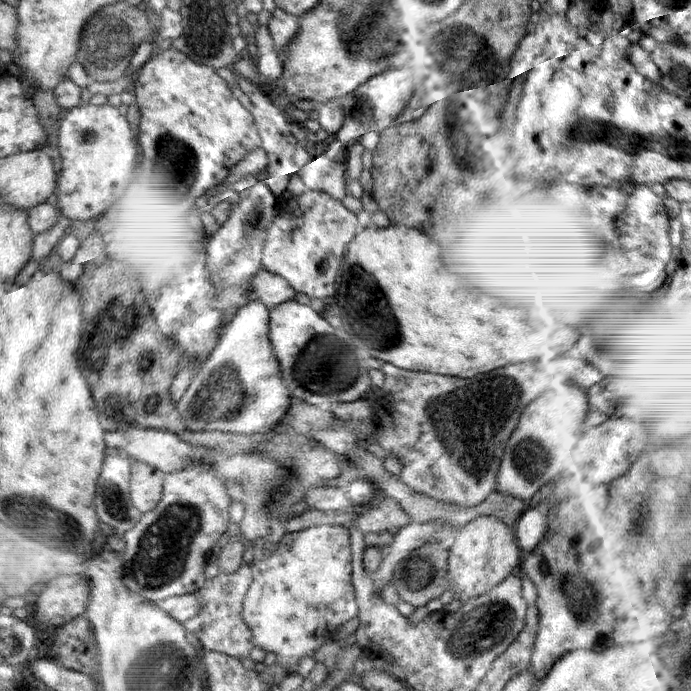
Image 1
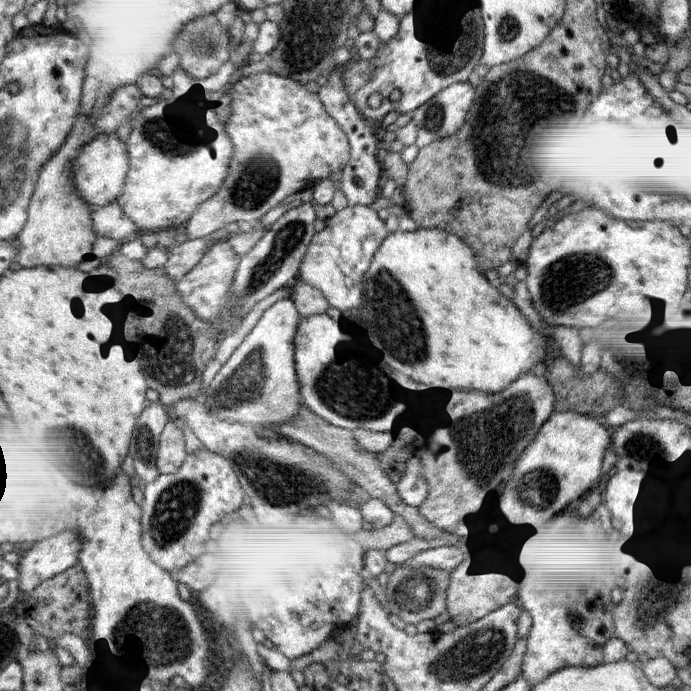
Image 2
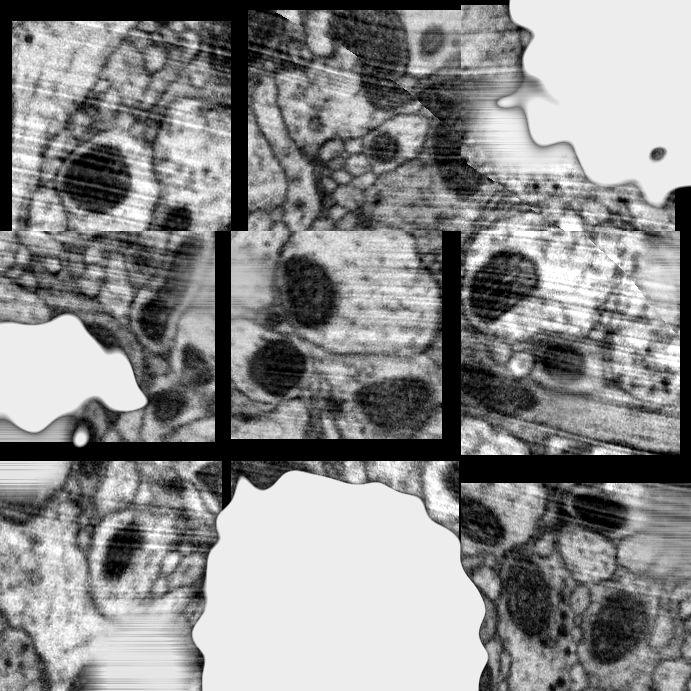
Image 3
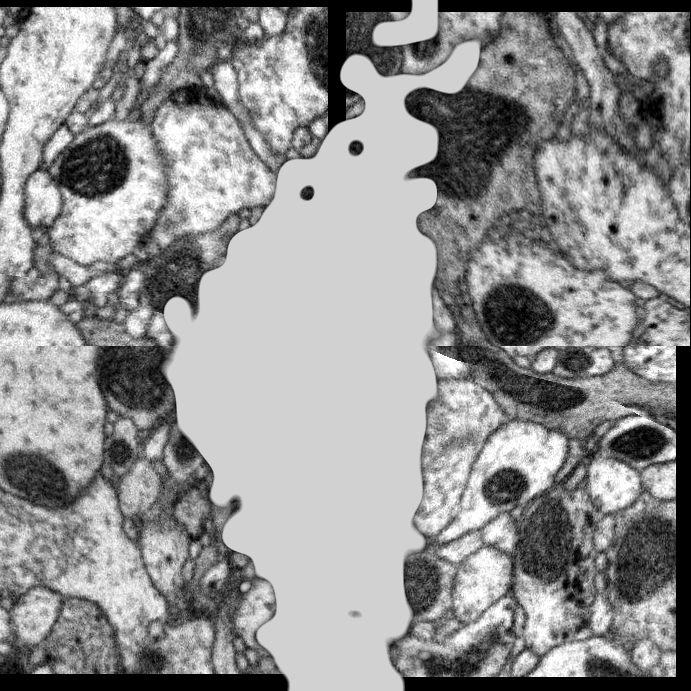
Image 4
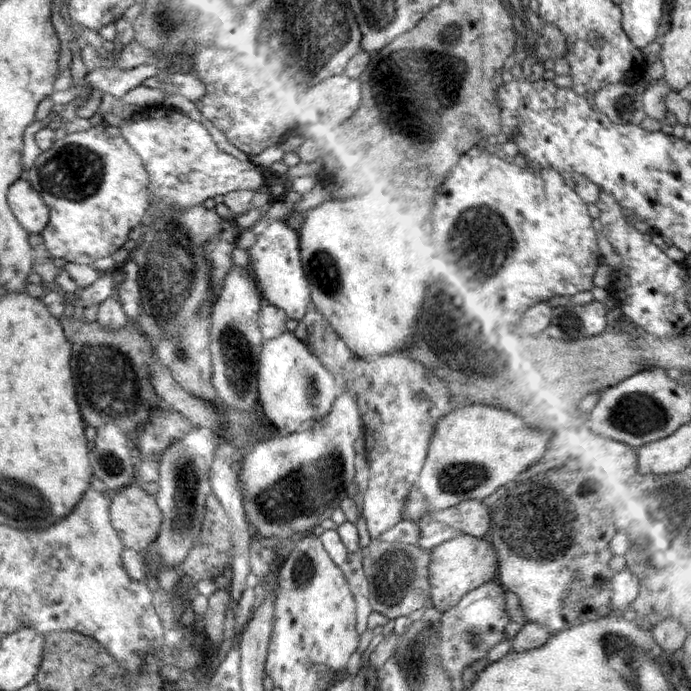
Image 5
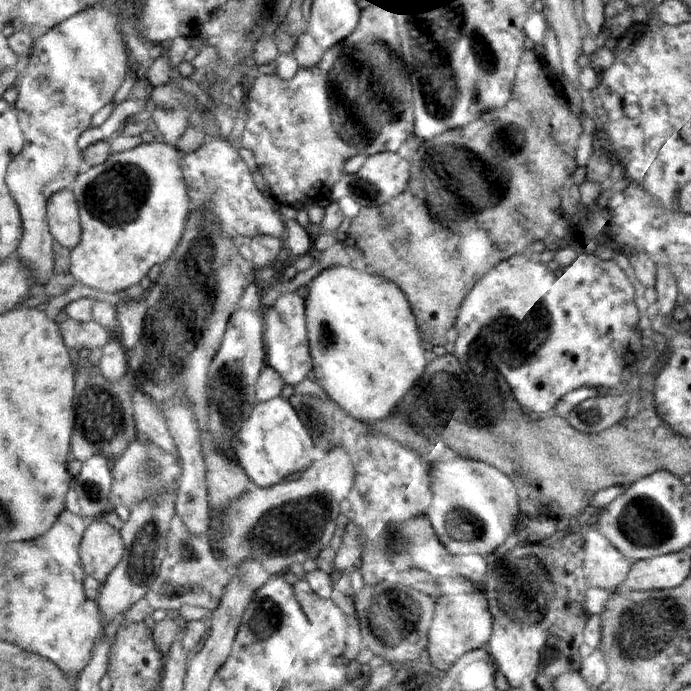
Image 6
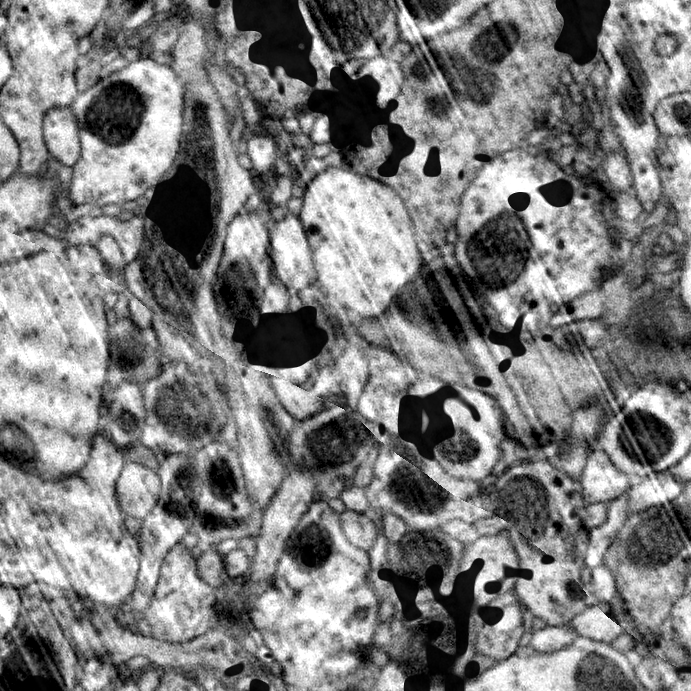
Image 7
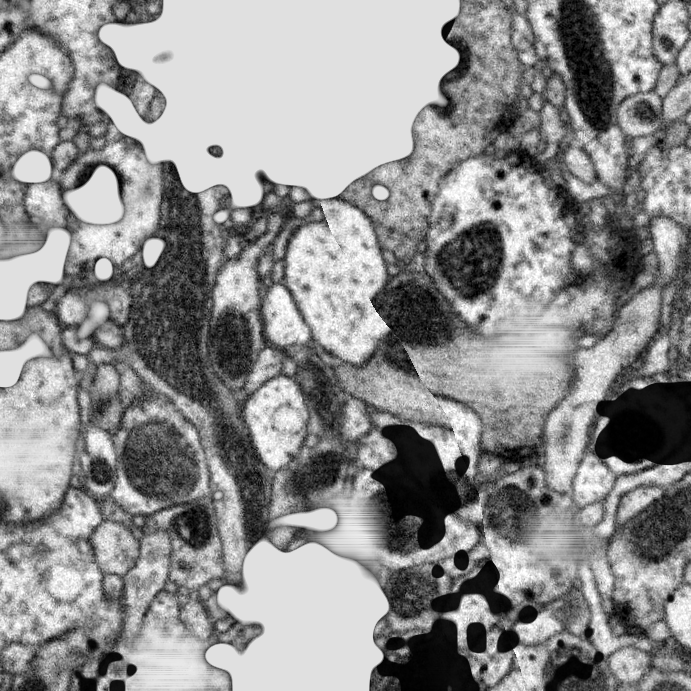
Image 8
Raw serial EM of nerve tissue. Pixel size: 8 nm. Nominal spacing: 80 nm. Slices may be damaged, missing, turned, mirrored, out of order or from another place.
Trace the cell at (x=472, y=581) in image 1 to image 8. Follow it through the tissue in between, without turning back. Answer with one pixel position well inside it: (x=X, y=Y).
(x=476, y=603)

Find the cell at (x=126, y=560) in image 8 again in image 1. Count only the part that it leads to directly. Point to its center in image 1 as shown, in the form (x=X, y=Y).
(x=146, y=486)

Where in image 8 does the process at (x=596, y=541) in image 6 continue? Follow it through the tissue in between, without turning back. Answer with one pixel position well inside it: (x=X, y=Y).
(x=595, y=481)

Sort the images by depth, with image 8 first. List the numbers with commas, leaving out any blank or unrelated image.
8, 7, 6, 5, 4, 3, 2, 1

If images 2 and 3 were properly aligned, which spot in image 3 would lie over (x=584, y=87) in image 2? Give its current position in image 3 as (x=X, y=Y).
(x=493, y=75)

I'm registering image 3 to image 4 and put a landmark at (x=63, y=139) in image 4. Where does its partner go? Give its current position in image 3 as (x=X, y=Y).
(x=69, y=143)

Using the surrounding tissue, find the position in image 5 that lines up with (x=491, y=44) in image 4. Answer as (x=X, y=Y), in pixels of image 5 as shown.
(x=442, y=1)

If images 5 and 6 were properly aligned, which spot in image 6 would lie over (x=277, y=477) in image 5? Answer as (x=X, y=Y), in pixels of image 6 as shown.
(x=243, y=522)

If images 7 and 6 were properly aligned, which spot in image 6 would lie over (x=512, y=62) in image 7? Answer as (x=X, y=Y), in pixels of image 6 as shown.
(x=523, y=165)

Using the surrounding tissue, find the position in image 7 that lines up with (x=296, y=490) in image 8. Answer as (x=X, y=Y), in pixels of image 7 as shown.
(x=322, y=448)

